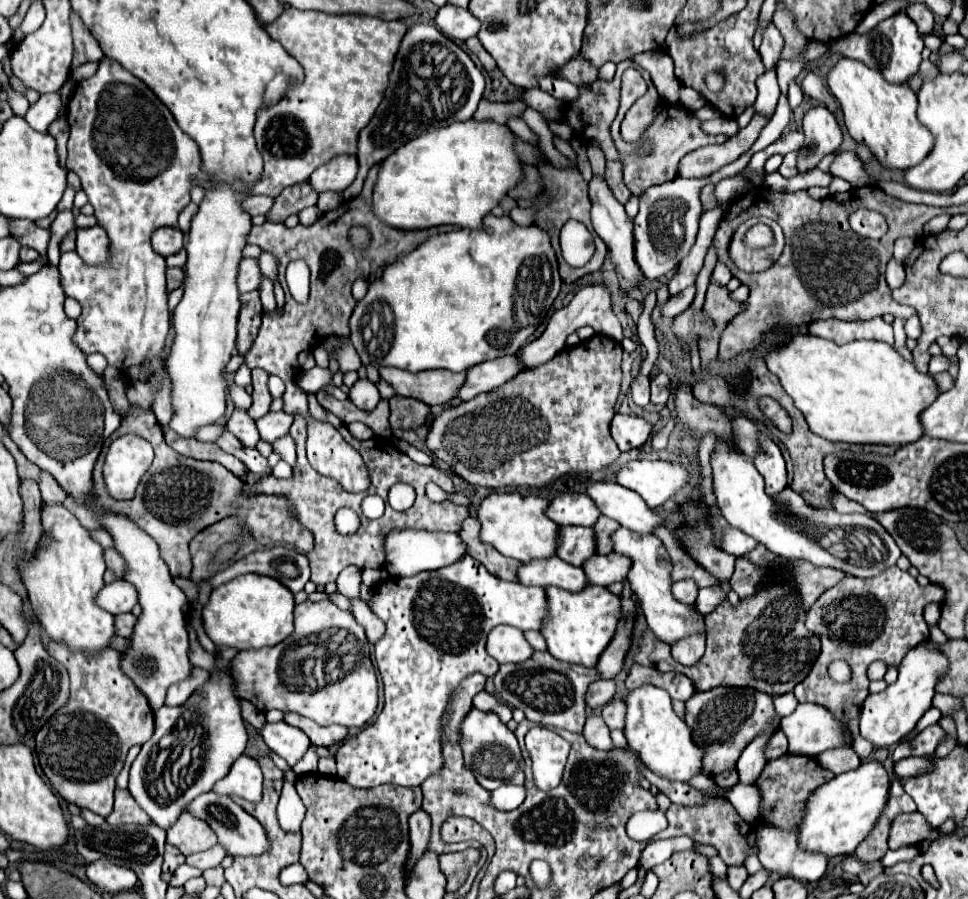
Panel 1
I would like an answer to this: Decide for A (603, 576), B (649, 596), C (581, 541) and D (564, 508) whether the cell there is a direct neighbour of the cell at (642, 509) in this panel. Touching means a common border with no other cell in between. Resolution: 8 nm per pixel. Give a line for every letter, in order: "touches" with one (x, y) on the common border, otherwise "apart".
A: apart
B: touches (636, 531)
C: apart
D: touches (593, 501)

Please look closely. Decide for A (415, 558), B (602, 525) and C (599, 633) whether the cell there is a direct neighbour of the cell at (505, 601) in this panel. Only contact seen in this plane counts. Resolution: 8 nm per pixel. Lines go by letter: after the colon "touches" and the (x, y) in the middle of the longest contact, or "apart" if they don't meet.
A: touches (430, 570)
B: apart
C: touches (546, 609)

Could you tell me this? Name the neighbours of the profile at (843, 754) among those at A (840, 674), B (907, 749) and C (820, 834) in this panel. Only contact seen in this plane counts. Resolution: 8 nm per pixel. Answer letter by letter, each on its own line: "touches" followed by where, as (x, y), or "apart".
A: apart
B: apart
C: touches (848, 771)

